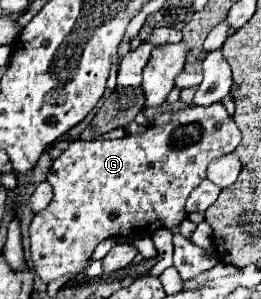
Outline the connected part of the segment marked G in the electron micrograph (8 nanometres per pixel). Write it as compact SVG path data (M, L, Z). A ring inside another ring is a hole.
M211 104L211 106L189 106L175 112L159 114L143 134L127 134L119 140L75 140L59 154L59 158L53 160L47 182L53 186L53 200L49 206L35 214L29 226L29 240L31 240L31 260L33 270L43 282L51 282L63 276L75 278L87 264L89 256L93 254L95 246L103 238L141 238L151 236L159 228L173 230L173 266L177 268L179 276L183 280L189 280L209 268L213 268L219 260L217 258L205 258L203 250L195 246L189 238L183 238L175 226L187 218L185 214L185 198L189 192L201 184L205 178L207 166L225 156L231 154L237 144L241 142L241 132L233 118L227 114L225 106Z

